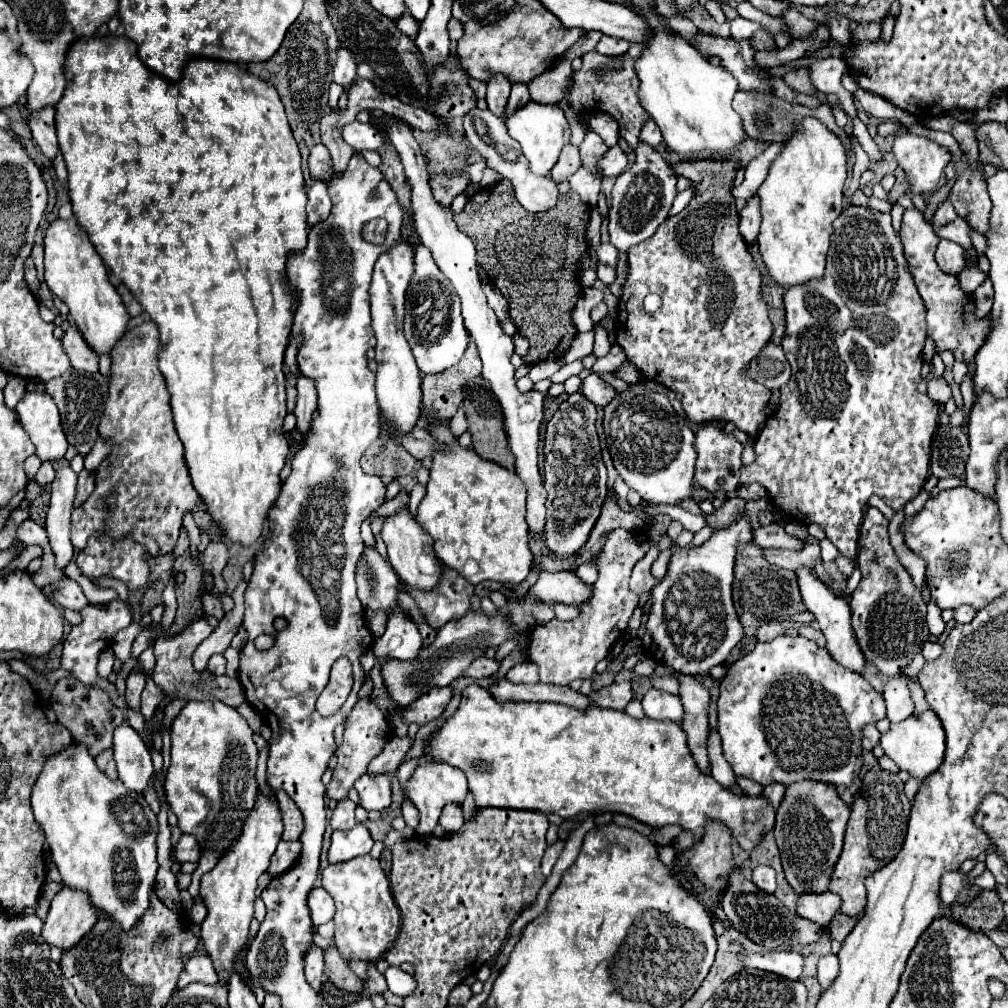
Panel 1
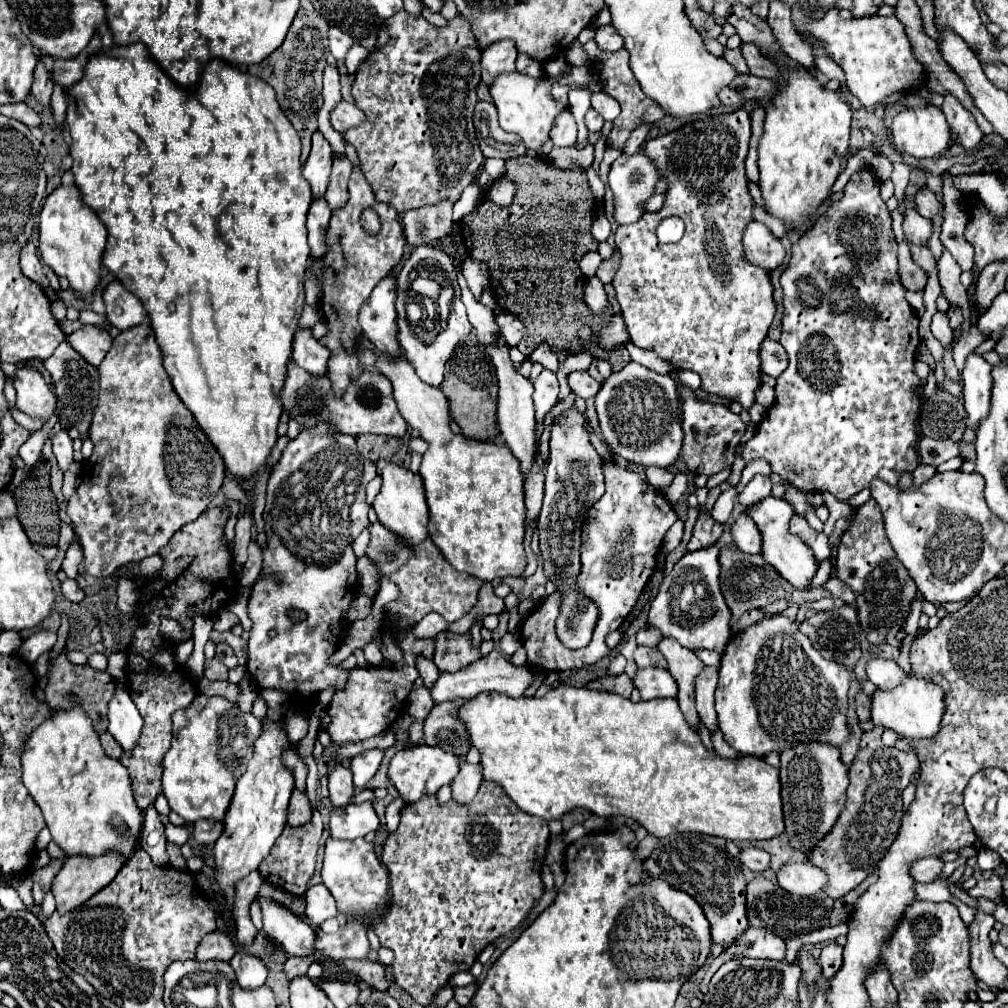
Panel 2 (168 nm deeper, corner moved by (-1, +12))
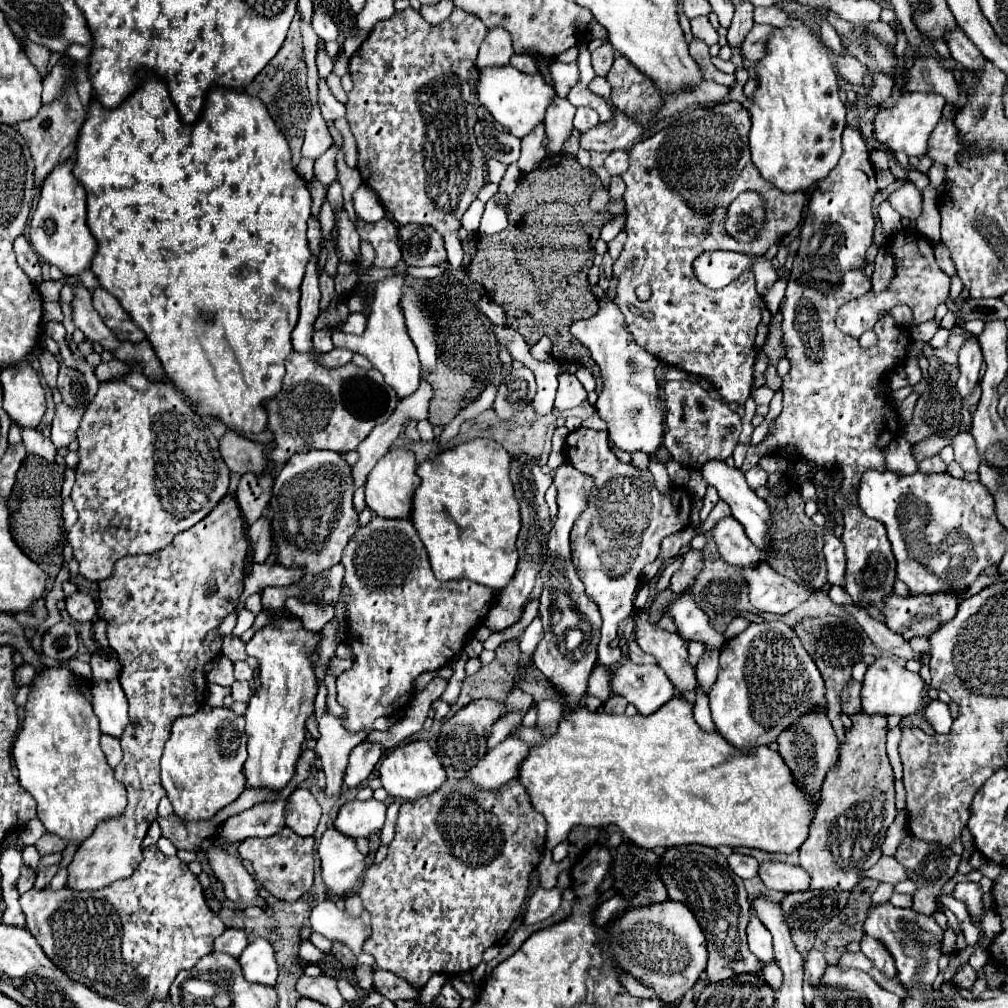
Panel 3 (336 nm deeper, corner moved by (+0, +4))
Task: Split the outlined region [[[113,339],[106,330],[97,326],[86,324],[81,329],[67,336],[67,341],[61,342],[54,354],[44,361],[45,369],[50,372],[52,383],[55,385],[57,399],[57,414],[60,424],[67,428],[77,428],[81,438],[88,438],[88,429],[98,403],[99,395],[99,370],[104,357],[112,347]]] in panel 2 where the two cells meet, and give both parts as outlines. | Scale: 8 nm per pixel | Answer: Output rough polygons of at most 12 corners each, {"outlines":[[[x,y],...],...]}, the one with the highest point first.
{"outlines":[[[86,324],[67,341],[98,369],[112,347],[107,329]],[[68,341],[43,363],[64,429],[88,438],[99,370]]]}

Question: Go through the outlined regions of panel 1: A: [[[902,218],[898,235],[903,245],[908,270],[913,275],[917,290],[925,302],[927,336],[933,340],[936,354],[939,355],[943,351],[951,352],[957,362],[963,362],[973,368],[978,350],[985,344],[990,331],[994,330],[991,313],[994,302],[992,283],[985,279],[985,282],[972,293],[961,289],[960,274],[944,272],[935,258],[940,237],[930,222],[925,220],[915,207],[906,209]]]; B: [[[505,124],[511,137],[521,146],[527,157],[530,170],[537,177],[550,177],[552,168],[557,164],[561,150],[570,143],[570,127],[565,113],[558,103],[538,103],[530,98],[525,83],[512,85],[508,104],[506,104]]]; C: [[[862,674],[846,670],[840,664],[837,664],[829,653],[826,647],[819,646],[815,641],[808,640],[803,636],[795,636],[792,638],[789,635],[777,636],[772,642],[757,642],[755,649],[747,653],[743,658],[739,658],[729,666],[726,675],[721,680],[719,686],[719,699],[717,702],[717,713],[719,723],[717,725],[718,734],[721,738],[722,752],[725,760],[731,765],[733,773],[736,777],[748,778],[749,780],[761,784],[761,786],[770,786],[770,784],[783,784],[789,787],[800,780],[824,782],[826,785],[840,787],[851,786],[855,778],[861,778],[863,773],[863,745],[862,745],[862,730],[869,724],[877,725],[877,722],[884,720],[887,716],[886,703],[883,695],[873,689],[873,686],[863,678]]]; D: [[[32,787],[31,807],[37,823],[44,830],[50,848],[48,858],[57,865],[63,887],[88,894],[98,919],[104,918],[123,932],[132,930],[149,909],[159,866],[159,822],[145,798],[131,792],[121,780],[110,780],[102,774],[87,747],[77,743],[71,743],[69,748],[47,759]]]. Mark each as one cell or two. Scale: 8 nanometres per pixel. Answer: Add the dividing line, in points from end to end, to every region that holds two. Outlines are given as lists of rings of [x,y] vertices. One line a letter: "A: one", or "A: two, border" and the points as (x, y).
A: two, border (972, 293), (971, 295), (975, 302), (975, 313), (981, 316), (990, 312)
B: two, border (531, 99), (518, 109), (505, 118)
C: one
D: one

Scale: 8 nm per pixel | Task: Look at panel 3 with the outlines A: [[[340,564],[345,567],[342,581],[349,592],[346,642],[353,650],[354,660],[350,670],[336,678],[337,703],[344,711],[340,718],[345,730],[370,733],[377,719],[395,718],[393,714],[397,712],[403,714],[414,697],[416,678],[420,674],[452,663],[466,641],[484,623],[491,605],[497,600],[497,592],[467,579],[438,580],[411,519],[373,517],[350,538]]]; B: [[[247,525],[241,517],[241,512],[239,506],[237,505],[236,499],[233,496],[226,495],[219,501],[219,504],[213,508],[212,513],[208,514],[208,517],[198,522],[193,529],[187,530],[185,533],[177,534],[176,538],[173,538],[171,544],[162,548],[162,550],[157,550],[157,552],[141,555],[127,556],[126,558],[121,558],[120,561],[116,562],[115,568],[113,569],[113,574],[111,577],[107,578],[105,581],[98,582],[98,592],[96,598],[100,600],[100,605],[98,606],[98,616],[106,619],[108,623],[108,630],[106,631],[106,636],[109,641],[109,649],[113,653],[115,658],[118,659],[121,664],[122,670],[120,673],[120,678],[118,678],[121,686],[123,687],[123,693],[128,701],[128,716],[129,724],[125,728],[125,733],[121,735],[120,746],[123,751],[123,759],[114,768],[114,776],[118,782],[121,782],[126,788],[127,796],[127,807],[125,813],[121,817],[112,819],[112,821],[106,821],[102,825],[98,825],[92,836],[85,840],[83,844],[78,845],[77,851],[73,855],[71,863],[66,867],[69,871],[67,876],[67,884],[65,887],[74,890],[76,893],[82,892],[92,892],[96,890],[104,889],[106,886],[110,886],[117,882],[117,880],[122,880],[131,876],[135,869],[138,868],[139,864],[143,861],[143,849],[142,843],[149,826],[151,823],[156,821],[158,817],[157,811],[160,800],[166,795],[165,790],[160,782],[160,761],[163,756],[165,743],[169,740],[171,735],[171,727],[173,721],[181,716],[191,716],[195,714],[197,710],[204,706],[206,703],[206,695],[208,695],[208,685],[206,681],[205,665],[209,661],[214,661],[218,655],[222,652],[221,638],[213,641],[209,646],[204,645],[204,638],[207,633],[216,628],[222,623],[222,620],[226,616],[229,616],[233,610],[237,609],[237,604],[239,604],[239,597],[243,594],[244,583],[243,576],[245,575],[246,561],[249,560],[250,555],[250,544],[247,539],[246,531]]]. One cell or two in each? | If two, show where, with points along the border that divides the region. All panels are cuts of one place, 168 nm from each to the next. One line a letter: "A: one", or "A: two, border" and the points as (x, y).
A: one
B: one

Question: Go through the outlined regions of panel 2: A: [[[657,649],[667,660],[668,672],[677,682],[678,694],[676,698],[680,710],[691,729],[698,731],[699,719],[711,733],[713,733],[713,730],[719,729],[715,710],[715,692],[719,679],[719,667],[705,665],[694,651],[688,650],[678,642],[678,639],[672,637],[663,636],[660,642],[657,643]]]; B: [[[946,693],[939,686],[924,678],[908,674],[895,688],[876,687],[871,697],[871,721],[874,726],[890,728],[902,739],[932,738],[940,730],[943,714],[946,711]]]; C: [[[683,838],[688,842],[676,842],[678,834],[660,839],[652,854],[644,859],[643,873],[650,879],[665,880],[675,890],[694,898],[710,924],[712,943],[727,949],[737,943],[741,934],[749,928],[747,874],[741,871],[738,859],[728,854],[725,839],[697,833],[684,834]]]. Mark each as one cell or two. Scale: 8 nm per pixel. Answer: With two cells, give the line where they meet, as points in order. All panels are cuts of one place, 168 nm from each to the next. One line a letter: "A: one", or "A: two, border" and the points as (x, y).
A: two, border (704, 664), (694, 680), (694, 704), (699, 718)
B: one
C: one

